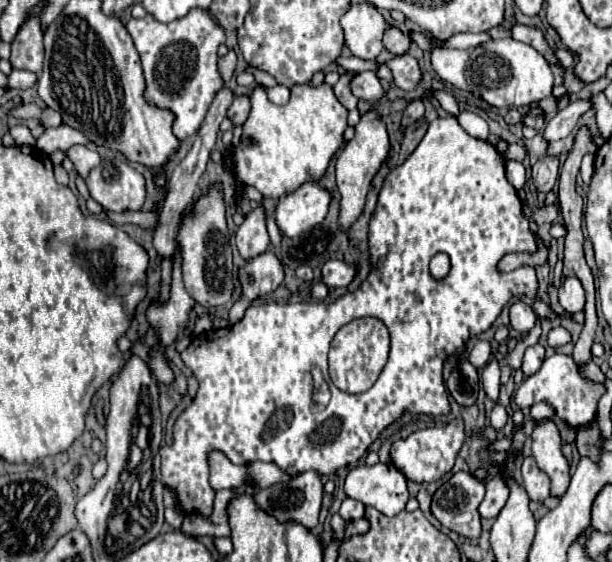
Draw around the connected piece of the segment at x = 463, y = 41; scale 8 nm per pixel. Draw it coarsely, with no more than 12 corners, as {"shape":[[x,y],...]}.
{"shape":[[461,33],[453,35],[449,41],[451,47],[477,47],[483,41],[489,41],[489,33]]}

